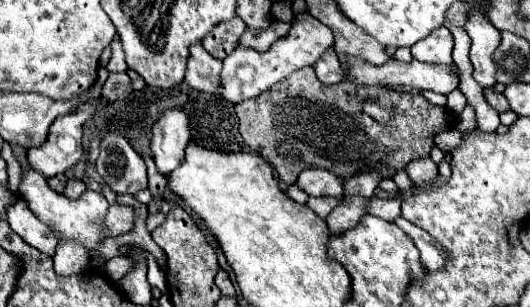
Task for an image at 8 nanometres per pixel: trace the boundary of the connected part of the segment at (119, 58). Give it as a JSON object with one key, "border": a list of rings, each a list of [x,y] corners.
{"border":[[[118,35],[115,36],[110,46],[112,48],[112,57],[106,66],[106,69],[110,73],[126,72],[128,70],[128,66],[125,62],[125,54]]]}

